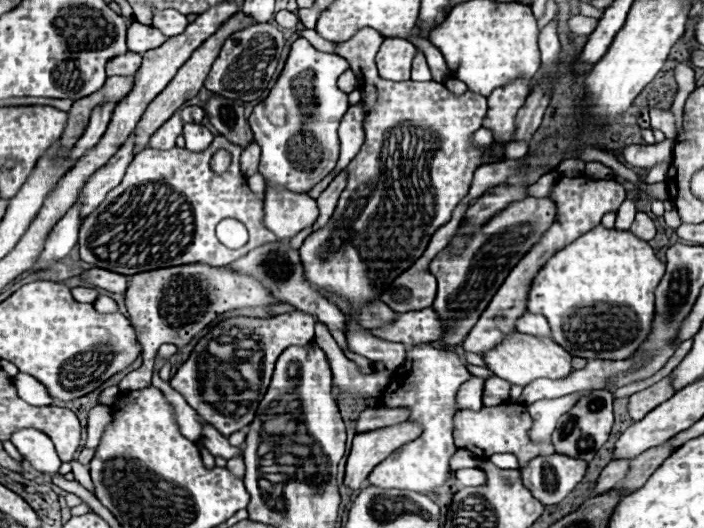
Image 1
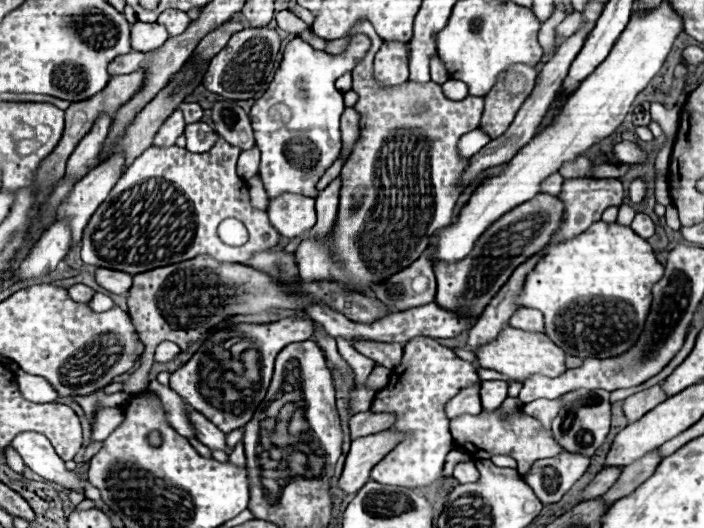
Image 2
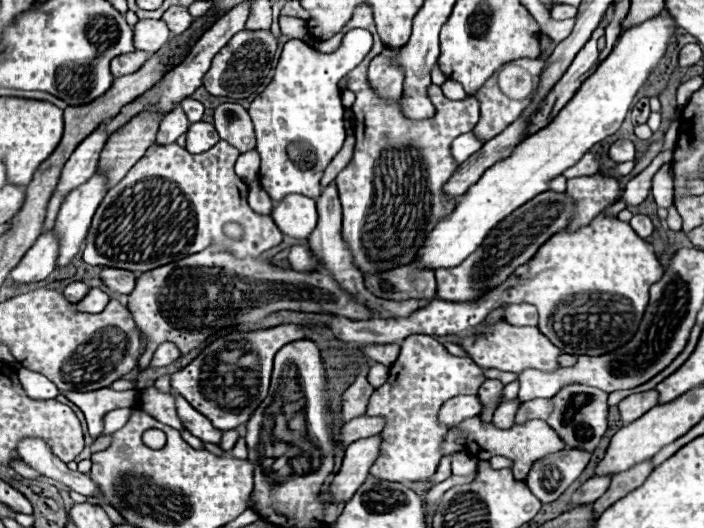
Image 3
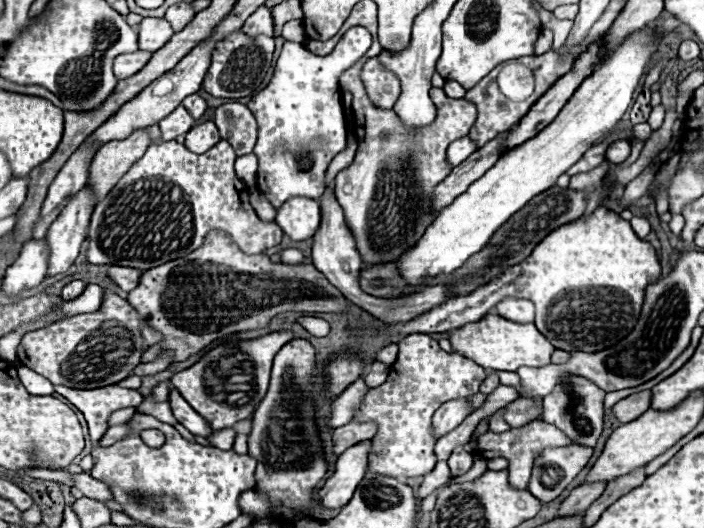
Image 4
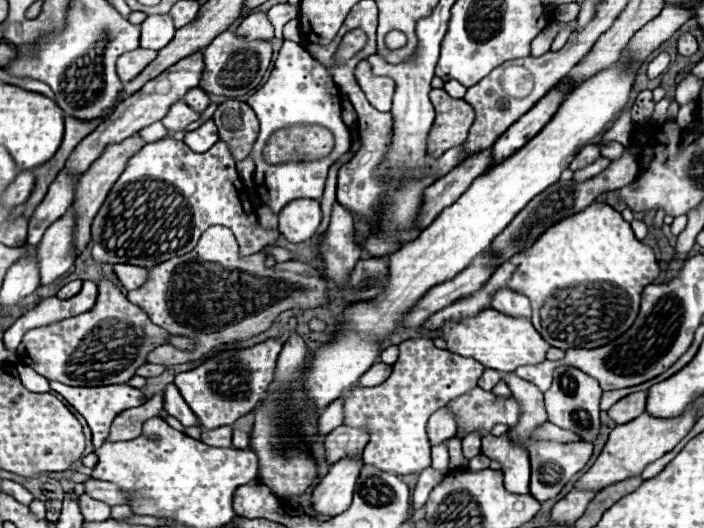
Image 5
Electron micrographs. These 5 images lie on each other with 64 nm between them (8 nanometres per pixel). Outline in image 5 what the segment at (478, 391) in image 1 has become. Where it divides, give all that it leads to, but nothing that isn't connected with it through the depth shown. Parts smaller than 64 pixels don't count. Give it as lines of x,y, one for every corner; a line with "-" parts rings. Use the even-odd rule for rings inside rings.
440,408
436,410
430,420
428,420
428,438
430,438
430,444
432,446
438,446
442,444
444,440
452,438
456,434
456,422
454,422
454,416
448,408

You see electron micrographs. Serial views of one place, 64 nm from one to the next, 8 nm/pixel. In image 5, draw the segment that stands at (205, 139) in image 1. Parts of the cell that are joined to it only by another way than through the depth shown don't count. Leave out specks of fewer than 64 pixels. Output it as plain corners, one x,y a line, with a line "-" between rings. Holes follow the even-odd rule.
208,120
206,124
202,124
200,128
196,128
192,132
186,132
186,136
184,136
184,142
190,146
190,150
194,150
198,154
210,150
210,146
214,146
218,140
220,140
218,130
212,120

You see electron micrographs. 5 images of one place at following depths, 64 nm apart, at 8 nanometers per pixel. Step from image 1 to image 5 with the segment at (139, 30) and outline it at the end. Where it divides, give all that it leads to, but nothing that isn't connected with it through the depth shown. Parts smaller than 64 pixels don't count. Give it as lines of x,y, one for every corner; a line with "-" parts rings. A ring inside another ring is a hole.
168,14
148,16
142,22
140,46
150,48
150,50
162,50
166,46
166,42
170,42
174,38
174,32
176,32
176,26
174,26
174,22
170,22

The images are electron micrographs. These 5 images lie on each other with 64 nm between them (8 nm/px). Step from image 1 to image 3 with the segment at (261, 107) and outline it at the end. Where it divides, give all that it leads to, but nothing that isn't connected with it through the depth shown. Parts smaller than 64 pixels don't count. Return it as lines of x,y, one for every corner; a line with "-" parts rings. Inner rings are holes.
364,28
346,32
334,54
322,54
302,40
288,40
284,44
272,82
248,108
256,128
256,152
262,158
260,184
274,204
288,194
302,194
308,198
320,196
324,168
340,152
346,138
338,82
362,62
370,48
372,34

